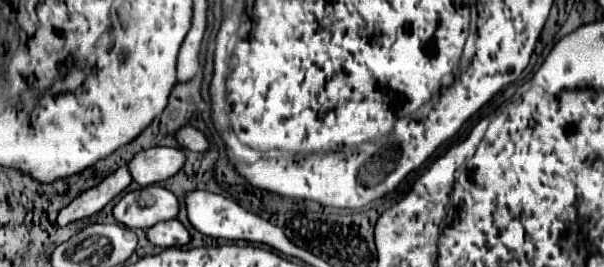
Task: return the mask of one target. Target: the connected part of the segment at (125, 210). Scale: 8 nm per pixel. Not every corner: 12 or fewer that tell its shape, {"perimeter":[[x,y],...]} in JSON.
{"perimeter":[[160,185],[126,193],[118,223],[148,229],[174,219],[178,199]]}

